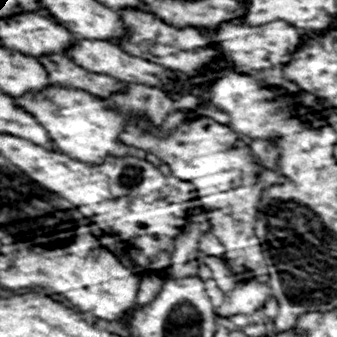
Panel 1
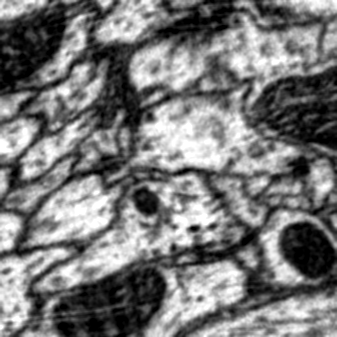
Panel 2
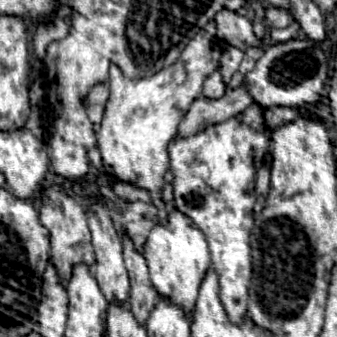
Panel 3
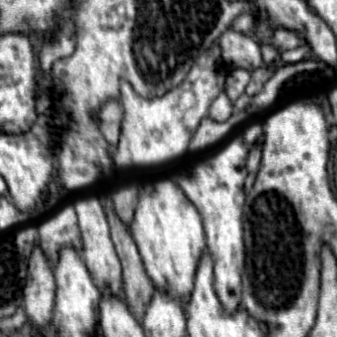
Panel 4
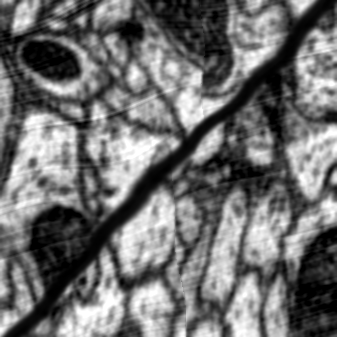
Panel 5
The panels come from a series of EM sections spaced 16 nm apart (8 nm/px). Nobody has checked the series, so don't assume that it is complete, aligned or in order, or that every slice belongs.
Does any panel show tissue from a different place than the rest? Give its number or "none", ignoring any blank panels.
none

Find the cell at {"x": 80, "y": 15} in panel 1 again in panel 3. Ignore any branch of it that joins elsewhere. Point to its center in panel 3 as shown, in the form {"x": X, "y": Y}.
{"x": 88, "y": 311}

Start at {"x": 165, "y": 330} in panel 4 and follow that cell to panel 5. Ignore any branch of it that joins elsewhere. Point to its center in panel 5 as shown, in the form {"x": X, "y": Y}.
{"x": 150, "y": 306}

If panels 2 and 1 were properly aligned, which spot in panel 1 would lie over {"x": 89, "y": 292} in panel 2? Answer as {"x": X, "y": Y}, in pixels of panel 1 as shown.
{"x": 22, "y": 179}

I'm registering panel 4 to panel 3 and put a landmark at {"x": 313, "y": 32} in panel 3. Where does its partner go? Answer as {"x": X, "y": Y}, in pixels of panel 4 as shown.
{"x": 325, "y": 53}

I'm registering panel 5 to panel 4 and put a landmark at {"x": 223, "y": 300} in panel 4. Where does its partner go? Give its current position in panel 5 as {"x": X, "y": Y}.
{"x": 90, "y": 289}

